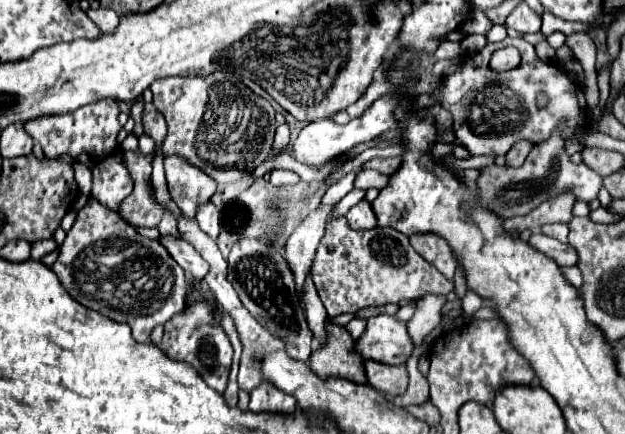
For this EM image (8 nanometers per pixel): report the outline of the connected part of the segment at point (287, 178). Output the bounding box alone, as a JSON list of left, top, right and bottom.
[270,169,300,187]

